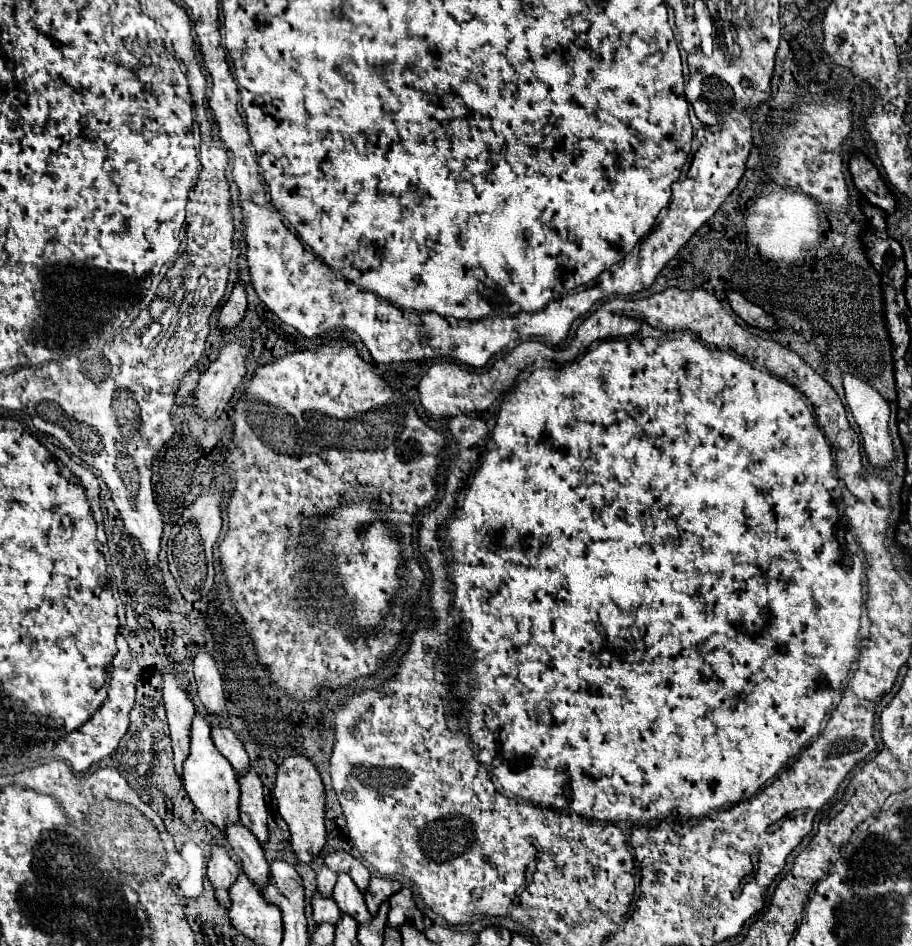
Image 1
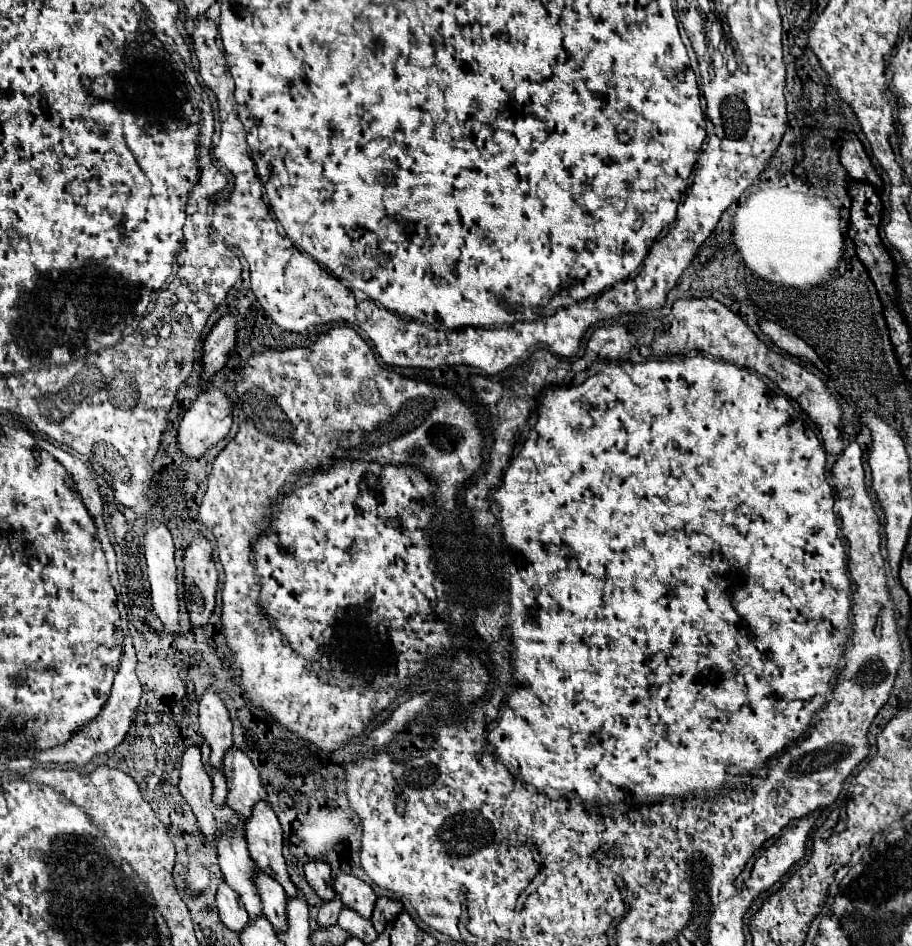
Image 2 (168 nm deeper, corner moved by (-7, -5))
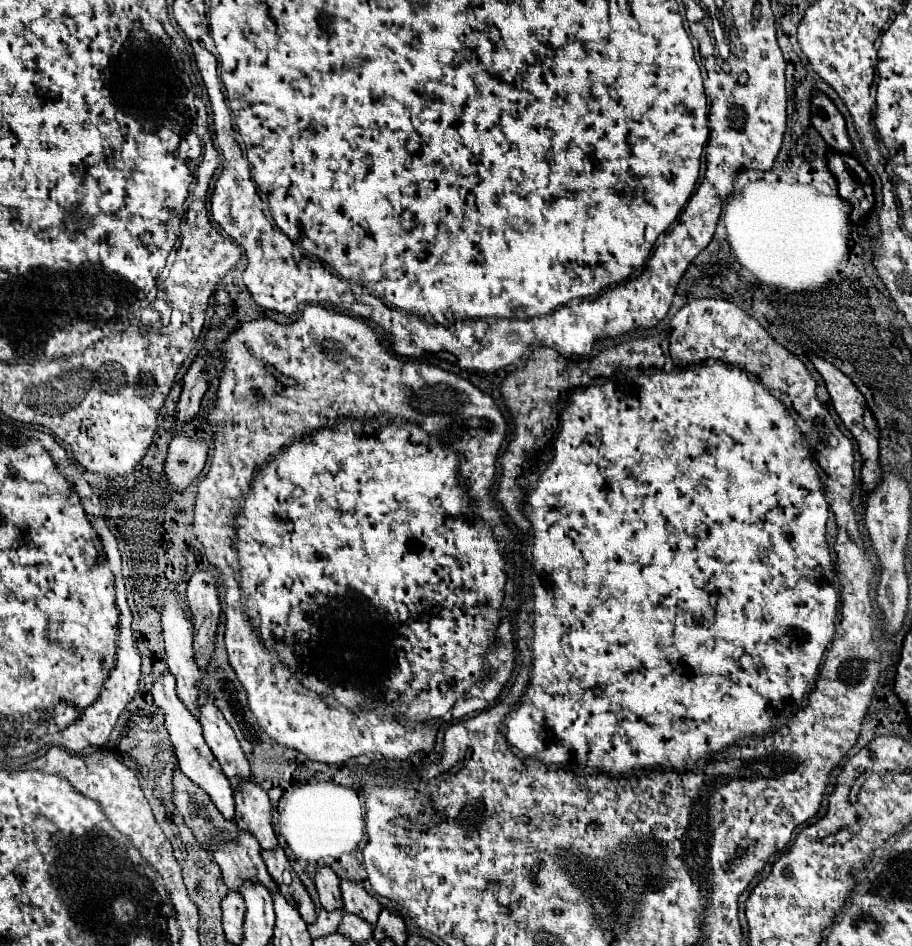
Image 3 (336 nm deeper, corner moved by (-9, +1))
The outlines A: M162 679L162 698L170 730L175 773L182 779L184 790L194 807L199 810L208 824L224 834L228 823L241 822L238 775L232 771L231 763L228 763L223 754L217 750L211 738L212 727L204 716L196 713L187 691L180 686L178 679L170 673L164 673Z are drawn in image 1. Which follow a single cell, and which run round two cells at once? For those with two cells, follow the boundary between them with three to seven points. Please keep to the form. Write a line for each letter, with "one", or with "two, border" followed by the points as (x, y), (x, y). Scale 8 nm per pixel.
A: two, border (196, 713), (191, 721), (189, 752), (182, 763), (182, 779)

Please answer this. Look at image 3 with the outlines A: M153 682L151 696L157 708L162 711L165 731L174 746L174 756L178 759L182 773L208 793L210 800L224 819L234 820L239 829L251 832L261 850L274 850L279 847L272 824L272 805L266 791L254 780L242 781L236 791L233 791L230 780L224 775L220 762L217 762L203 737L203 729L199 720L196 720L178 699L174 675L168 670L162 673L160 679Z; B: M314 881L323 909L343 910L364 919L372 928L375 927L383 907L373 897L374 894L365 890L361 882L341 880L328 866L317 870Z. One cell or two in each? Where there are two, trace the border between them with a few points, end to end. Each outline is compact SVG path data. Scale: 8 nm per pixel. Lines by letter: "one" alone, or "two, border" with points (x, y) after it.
A: two, border (233, 791), (234, 805), (233, 819)
B: two, border (341, 880), (339, 886), (343, 909)

